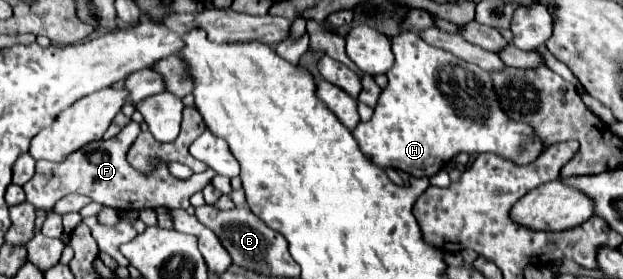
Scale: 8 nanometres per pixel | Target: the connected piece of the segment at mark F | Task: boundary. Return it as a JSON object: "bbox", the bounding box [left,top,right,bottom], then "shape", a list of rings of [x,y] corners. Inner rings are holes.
{"bbox":[24,121,216,211],"shape":[[[130,121],[116,137],[108,141],[92,141],[90,145],[84,145],[82,149],[70,153],[66,161],[50,163],[50,161],[36,161],[36,175],[24,185],[26,201],[30,201],[36,209],[52,211],[56,201],[60,201],[68,193],[80,193],[88,195],[92,201],[114,207],[114,209],[126,209],[126,211],[142,211],[142,209],[188,209],[190,207],[190,195],[196,191],[202,191],[206,183],[212,181],[216,175],[214,169],[206,169],[204,173],[192,175],[186,181],[180,181],[168,173],[168,169],[156,169],[148,175],[142,175],[134,171],[128,161],[126,153],[134,139],[140,133],[140,125],[136,121]]]}

